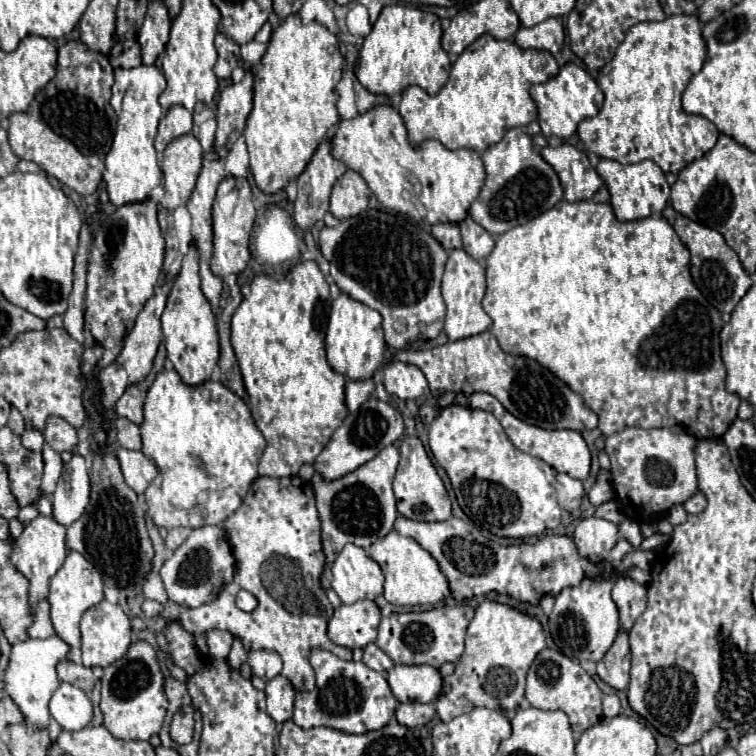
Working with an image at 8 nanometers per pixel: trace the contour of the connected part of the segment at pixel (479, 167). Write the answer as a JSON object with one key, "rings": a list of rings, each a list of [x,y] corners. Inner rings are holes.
{"rings":[[[375,106],[351,122],[341,120],[331,142],[333,156],[361,174],[371,194],[377,196],[385,208],[407,214],[417,222],[463,222],[485,180],[481,154],[475,150],[447,150],[437,140],[427,140],[417,150],[411,148],[405,124],[391,106]],[[415,186],[419,186],[419,192]]]}

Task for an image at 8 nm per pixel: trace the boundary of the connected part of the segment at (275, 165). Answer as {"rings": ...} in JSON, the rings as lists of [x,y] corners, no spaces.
{"rings":[[[291,14],[283,24],[273,30],[269,48],[255,72],[253,86],[253,110],[245,126],[245,142],[251,156],[251,172],[263,194],[277,194],[289,182],[297,180],[303,168],[309,164],[317,146],[327,138],[329,130],[339,122],[337,114],[337,82],[341,80],[343,56],[339,52],[339,40],[319,22],[301,24],[297,14]]]}

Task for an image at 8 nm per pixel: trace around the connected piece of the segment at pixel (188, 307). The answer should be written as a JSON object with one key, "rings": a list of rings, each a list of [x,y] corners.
{"rings":[[[191,246],[189,254],[183,258],[183,266],[179,270],[177,280],[173,282],[165,312],[161,316],[161,324],[163,324],[167,358],[171,360],[177,374],[181,376],[183,384],[201,386],[203,382],[207,382],[219,360],[219,334],[217,334],[215,314],[211,310],[211,304],[201,292],[199,252],[195,246]]]}

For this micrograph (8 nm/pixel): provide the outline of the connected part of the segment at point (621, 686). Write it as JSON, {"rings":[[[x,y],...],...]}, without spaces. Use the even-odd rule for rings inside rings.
{"rings":[[[621,630],[603,660],[597,662],[597,676],[615,690],[625,690],[629,684],[629,660],[627,634]]]}

